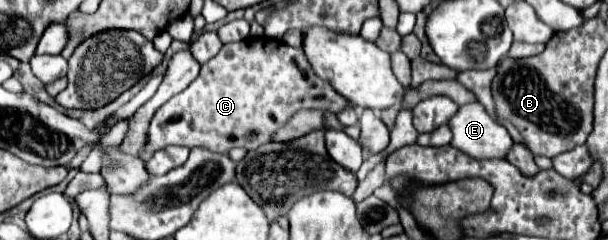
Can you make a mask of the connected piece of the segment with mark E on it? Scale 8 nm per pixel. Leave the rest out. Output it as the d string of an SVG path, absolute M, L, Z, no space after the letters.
M480 102L460 106L448 126L454 134L450 144L472 158L506 158L512 146L508 130Z

